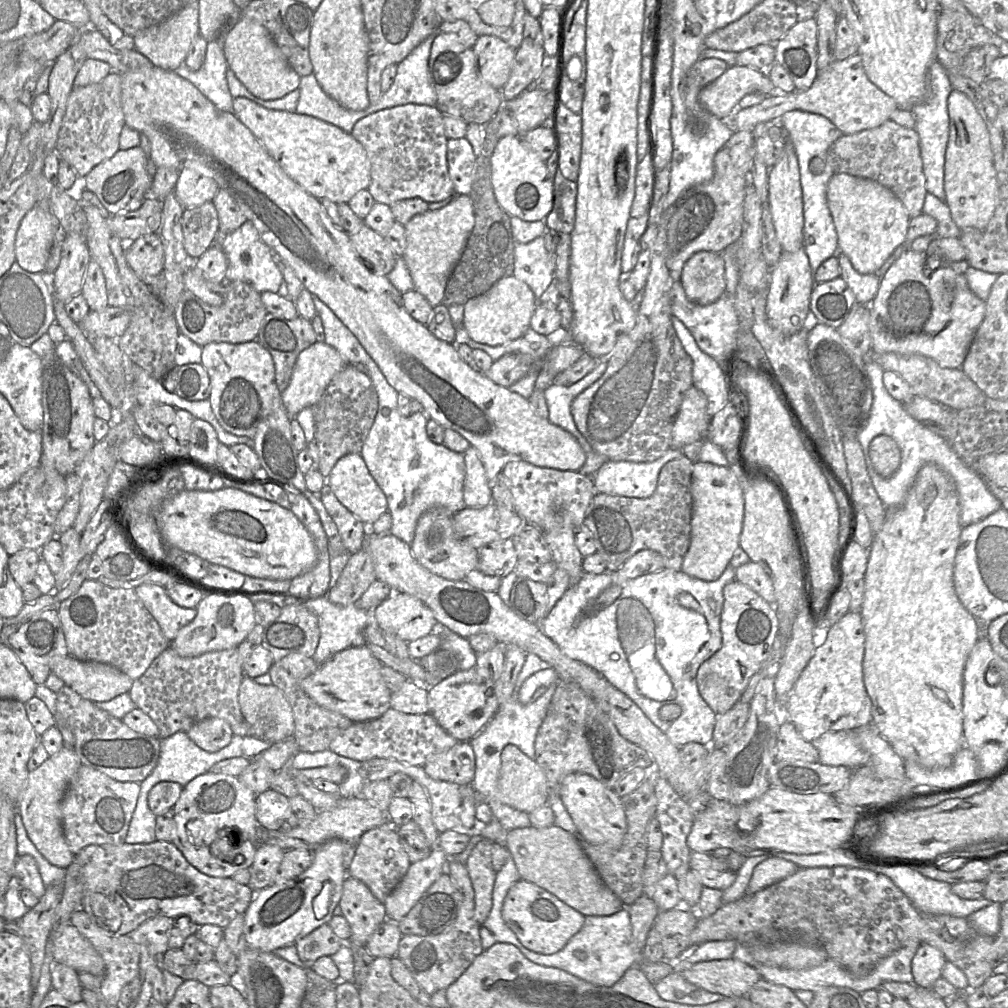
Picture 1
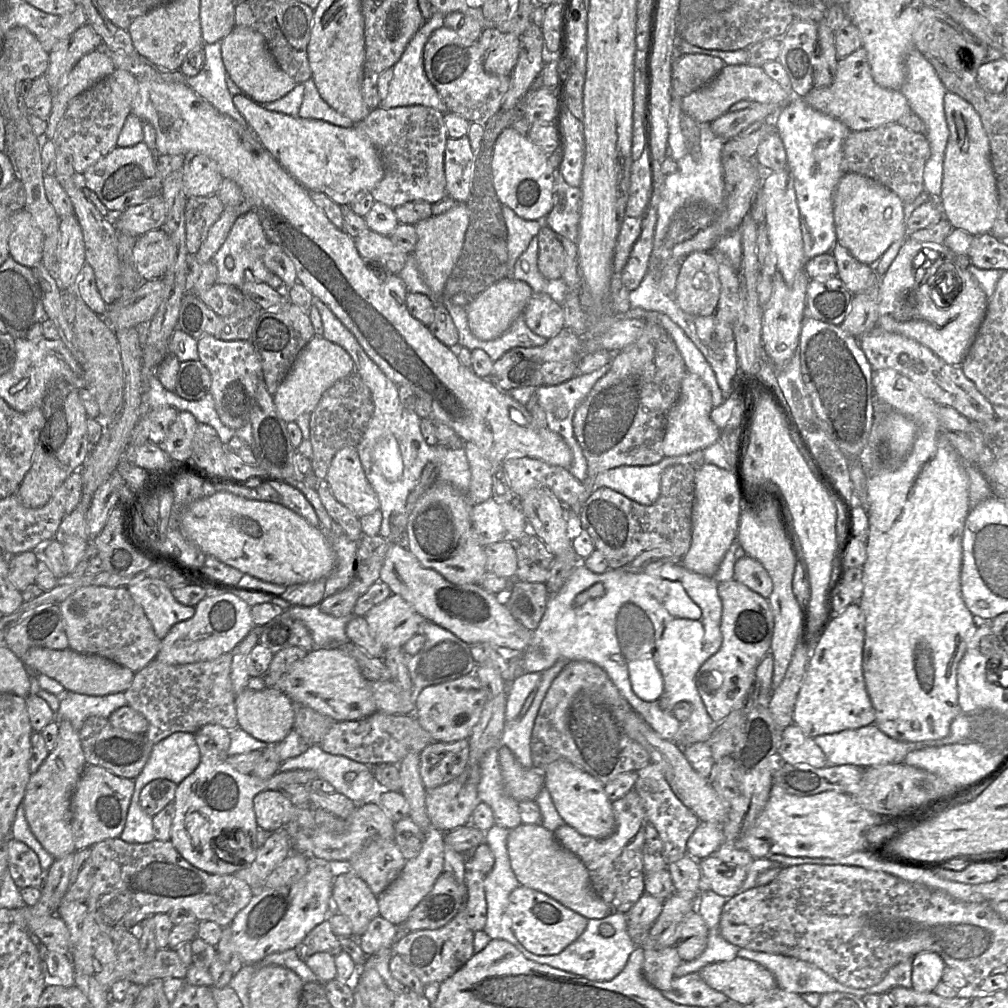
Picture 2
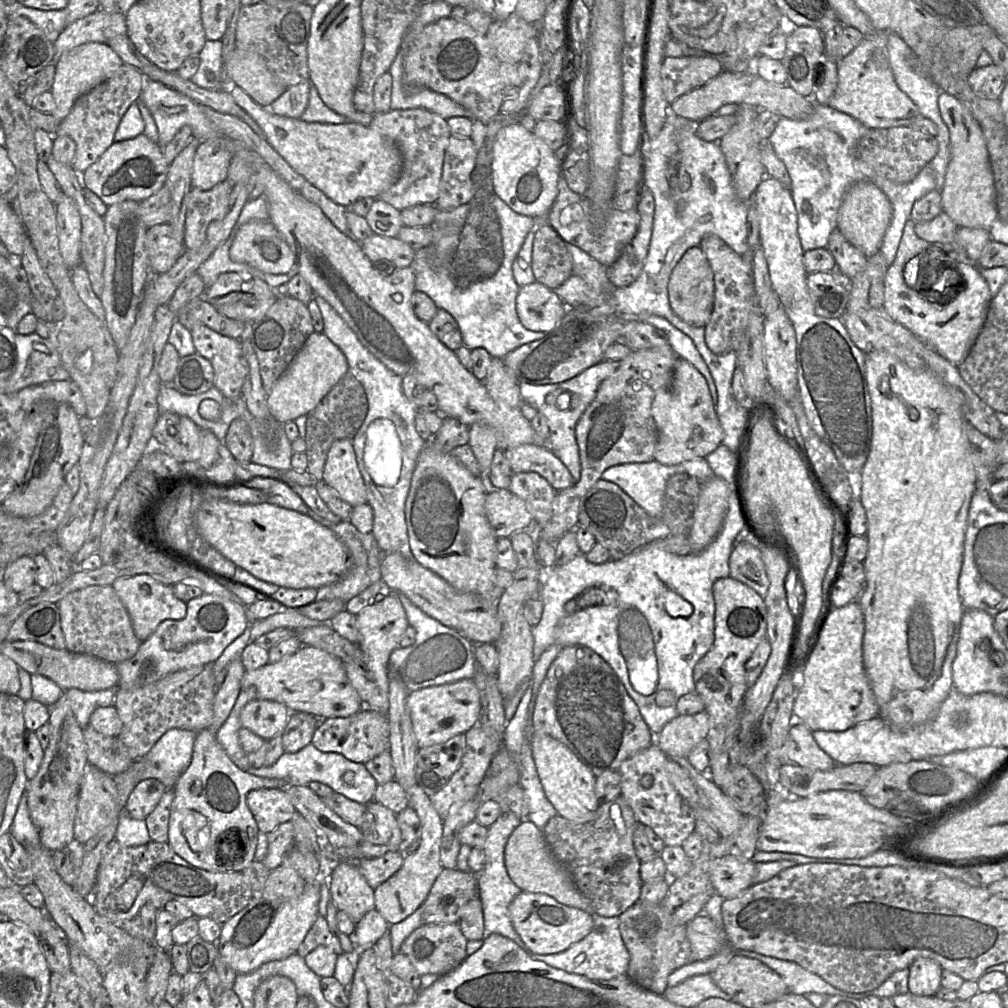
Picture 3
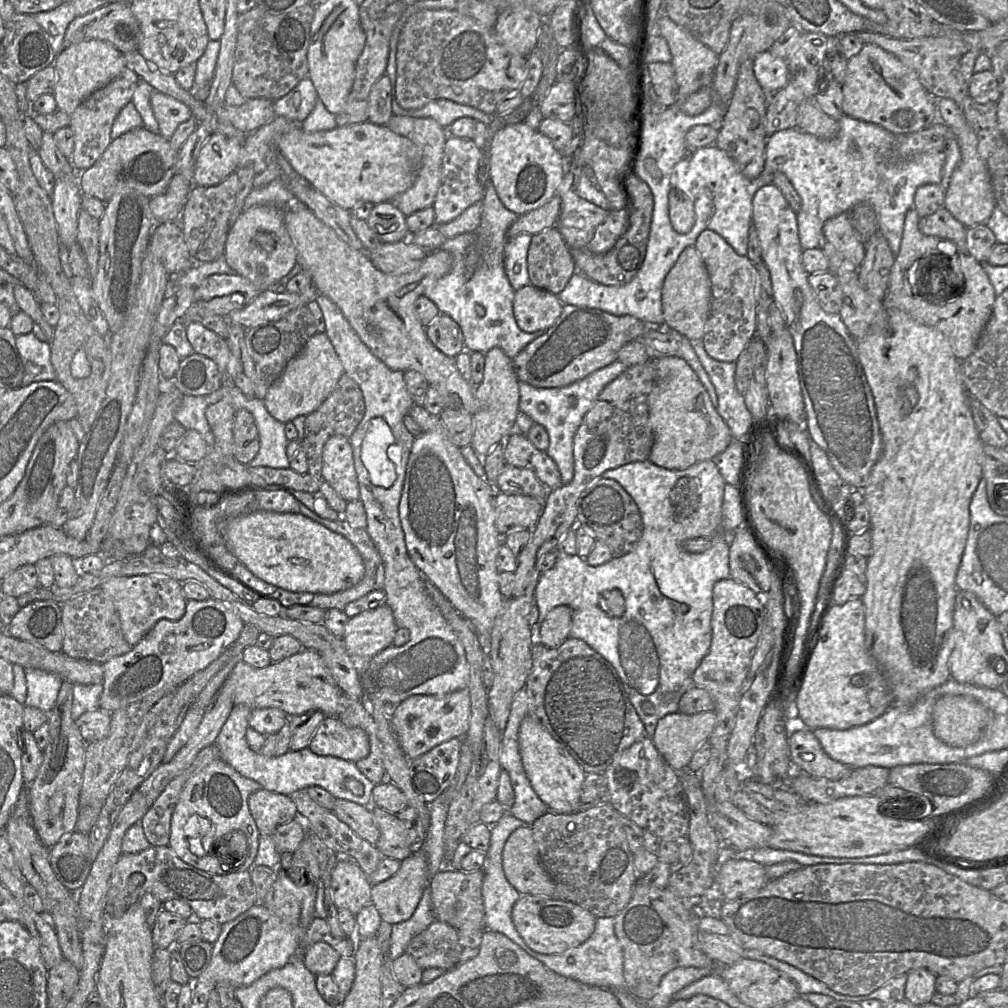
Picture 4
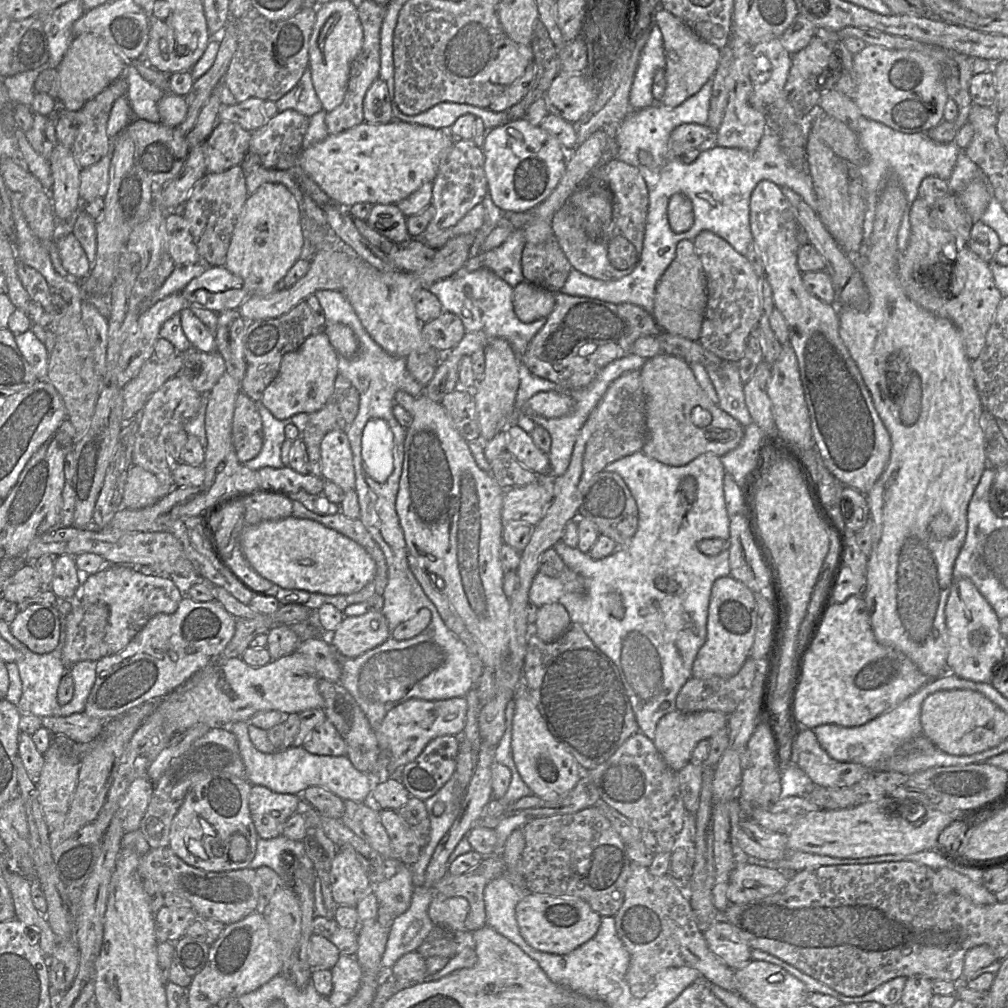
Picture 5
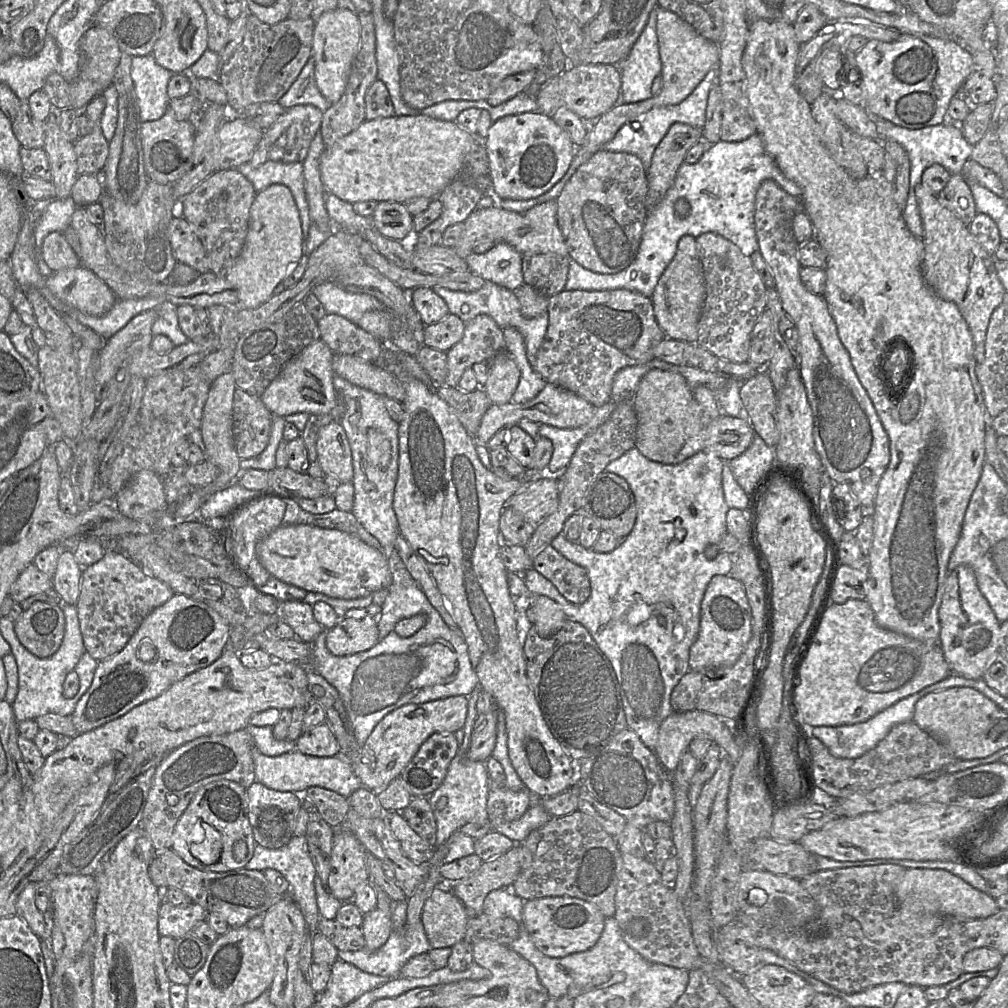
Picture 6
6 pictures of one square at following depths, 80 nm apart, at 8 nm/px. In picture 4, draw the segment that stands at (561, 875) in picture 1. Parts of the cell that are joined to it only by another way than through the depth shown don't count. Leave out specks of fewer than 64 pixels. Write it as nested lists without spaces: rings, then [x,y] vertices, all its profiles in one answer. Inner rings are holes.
[[[530,825],[519,827],[509,836],[502,866],[506,879],[521,895],[556,898],[555,885],[541,864]]]

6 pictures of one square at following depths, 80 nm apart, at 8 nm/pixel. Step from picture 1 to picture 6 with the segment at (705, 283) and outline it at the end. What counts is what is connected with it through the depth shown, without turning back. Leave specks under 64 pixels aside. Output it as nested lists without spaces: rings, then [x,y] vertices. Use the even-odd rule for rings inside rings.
[[[685,235],[679,240],[676,254],[662,273],[651,297],[656,321],[667,337],[685,342],[697,341],[705,293],[705,279],[696,238]]]

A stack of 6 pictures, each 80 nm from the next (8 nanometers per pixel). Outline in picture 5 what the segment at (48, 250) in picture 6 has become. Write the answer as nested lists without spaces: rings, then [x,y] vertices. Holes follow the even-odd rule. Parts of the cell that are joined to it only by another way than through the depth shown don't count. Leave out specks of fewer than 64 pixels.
[[[72,233],[64,236],[58,243],[62,265],[75,281],[81,281],[90,274],[90,264],[78,240]]]

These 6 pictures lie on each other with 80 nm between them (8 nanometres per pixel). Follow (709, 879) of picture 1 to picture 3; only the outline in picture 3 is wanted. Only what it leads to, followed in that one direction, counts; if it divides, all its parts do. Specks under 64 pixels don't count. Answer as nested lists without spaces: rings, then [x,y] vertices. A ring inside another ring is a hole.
[[[730,854],[711,859],[709,875],[714,893],[724,899],[738,896],[753,885],[755,863]]]

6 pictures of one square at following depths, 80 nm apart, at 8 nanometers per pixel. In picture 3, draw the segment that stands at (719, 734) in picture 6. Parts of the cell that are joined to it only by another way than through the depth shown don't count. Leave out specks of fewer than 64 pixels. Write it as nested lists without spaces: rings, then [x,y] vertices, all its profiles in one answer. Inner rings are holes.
[[[705,711],[678,715],[655,735],[654,743],[670,759],[687,757],[698,743],[706,739],[709,730],[709,716]]]

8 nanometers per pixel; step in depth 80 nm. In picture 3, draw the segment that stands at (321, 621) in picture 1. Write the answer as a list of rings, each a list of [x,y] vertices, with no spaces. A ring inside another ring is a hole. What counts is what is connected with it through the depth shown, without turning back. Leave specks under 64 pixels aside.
[[[284,608],[277,614],[265,619],[252,621],[250,624],[251,642],[255,642],[260,636],[277,628],[302,630],[304,628],[322,625],[328,622],[320,622],[310,619],[299,612],[297,608]]]

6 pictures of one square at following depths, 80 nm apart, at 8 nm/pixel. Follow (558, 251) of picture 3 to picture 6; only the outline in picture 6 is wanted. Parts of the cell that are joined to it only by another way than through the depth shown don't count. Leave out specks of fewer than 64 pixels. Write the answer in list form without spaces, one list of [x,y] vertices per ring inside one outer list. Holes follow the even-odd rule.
[[[555,253],[522,254],[524,284],[549,297],[564,290],[569,264],[569,256]]]

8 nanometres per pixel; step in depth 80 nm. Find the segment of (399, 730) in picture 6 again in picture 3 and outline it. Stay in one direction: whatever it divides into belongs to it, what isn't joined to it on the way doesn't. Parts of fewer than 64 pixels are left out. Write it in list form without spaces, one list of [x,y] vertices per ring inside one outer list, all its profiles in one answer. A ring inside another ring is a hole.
[[[473,678],[411,692],[407,705],[419,749],[445,743],[460,734],[465,735],[479,722],[481,711],[480,693]]]

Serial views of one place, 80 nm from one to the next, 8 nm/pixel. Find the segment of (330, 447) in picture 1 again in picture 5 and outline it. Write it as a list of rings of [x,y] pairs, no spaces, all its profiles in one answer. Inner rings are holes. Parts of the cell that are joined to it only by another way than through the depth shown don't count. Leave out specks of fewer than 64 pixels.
[[[338,375],[334,390],[326,404],[309,414],[302,436],[308,456],[309,474],[322,477],[320,467],[320,444],[331,431],[346,432],[359,410],[359,393],[350,381]]]

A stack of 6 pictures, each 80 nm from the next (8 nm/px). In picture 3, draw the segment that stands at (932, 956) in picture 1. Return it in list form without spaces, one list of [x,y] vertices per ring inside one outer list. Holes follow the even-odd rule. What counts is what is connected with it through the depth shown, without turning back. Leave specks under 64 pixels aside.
[[[917,958],[908,968],[909,992],[917,996],[934,996],[941,986],[941,966],[930,958]]]

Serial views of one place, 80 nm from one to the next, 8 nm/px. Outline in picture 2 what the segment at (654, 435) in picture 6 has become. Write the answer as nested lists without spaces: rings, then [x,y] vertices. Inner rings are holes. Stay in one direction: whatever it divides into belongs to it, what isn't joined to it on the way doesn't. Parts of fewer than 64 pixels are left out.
[[[686,372],[682,380],[679,399],[667,413],[663,442],[664,456],[688,455],[695,451],[703,451],[717,442],[721,431],[711,419],[713,409],[711,392],[705,382],[697,374]]]

